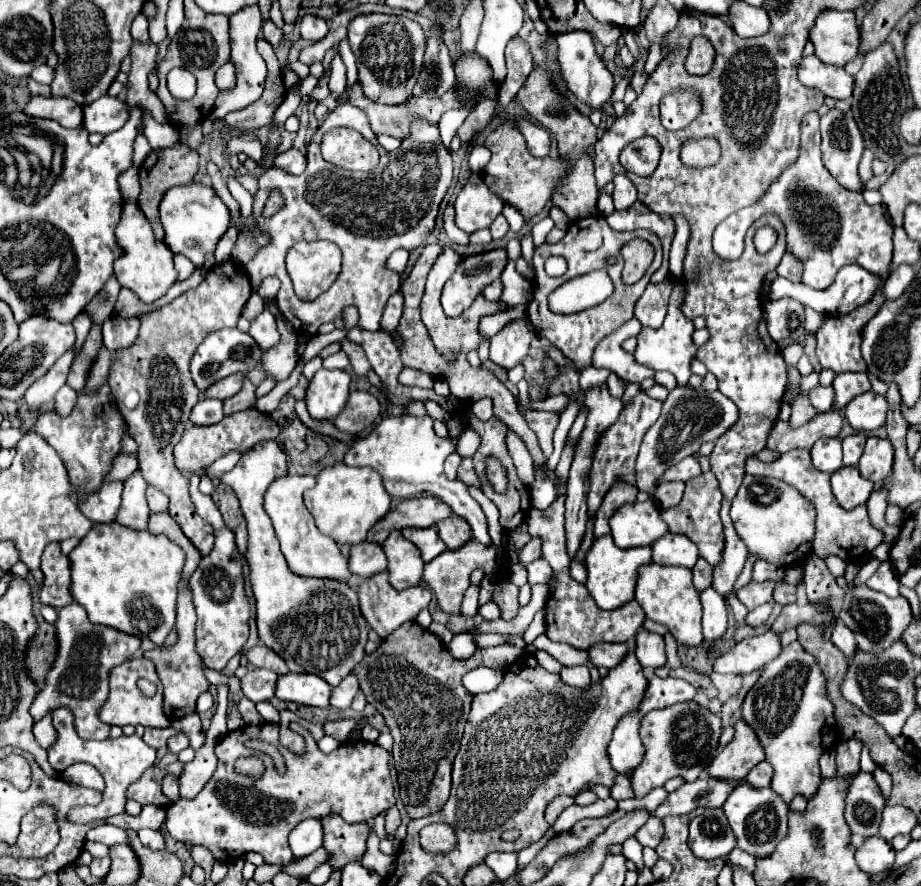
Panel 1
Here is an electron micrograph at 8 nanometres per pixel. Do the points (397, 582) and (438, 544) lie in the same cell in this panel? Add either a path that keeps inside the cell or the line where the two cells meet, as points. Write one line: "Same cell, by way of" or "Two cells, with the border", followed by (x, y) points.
Two cells, with the border (401, 530), (402, 535), (418, 547), (425, 564)

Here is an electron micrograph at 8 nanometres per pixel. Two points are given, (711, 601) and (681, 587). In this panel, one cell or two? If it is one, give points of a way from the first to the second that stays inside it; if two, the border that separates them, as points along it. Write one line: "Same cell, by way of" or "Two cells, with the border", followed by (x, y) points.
Two cells, with the border (700, 592), (701, 604), (703, 607), (703, 617), (701, 620), (701, 624), (705, 640)

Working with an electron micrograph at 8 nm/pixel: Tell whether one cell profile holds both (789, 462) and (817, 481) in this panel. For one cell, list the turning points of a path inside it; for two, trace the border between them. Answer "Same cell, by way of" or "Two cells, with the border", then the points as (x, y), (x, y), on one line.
Same cell, by way of (803, 472)

